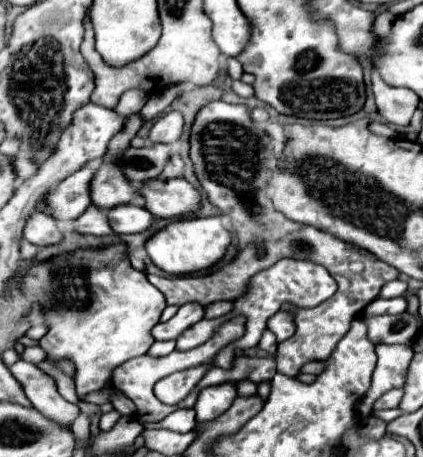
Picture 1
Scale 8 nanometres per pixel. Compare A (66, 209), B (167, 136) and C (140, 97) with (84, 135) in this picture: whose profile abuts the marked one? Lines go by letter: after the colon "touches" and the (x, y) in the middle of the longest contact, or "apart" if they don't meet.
A: touches (76, 171)
B: apart
C: touches (118, 113)

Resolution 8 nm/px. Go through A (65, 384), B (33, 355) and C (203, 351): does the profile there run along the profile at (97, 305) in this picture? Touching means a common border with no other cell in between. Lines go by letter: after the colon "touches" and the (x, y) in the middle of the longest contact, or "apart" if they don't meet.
A: touches (75, 389)
B: touches (44, 350)
C: touches (125, 361)

